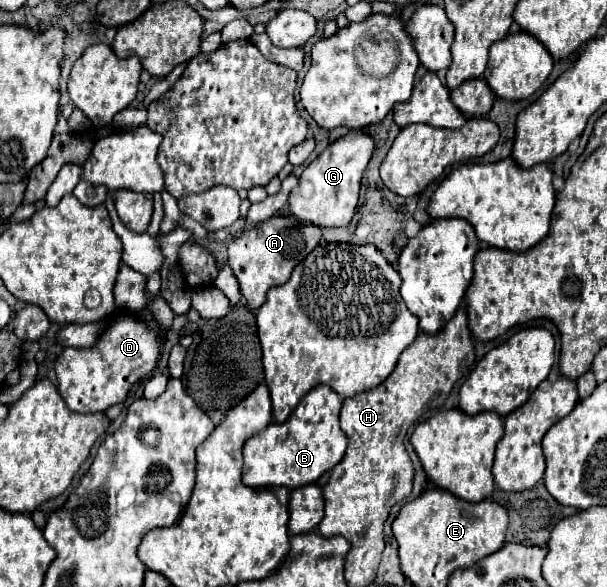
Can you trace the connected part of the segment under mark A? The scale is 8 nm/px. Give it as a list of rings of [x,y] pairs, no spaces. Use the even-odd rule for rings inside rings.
[[[272,216],[270,220],[244,230],[228,246],[228,266],[240,282],[240,292],[252,310],[266,302],[266,292],[272,286],[280,286],[290,278],[294,266],[304,260],[320,244],[320,228],[312,224],[300,224],[296,216]]]

